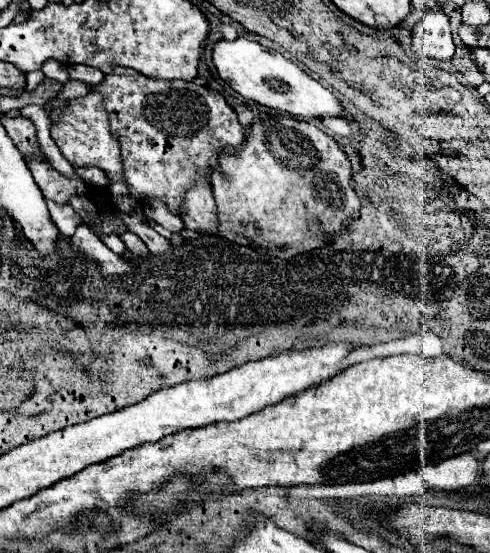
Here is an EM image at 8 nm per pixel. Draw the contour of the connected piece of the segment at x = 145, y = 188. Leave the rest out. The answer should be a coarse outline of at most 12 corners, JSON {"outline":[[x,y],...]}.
{"outline":[[116,67],[100,85],[130,195],[182,215],[244,143],[226,99]]}

